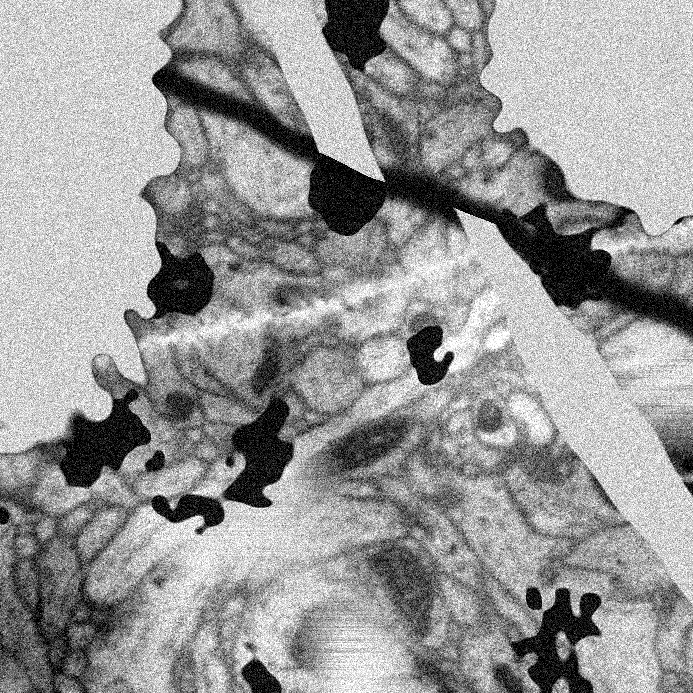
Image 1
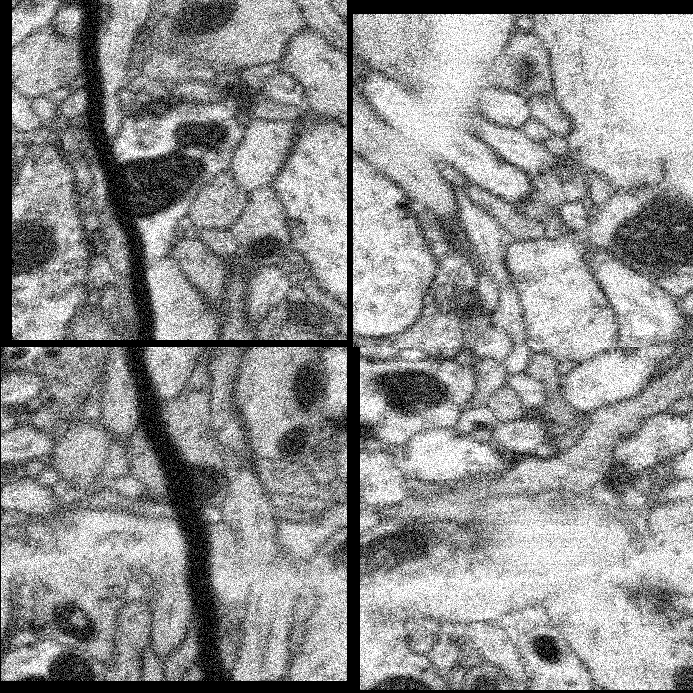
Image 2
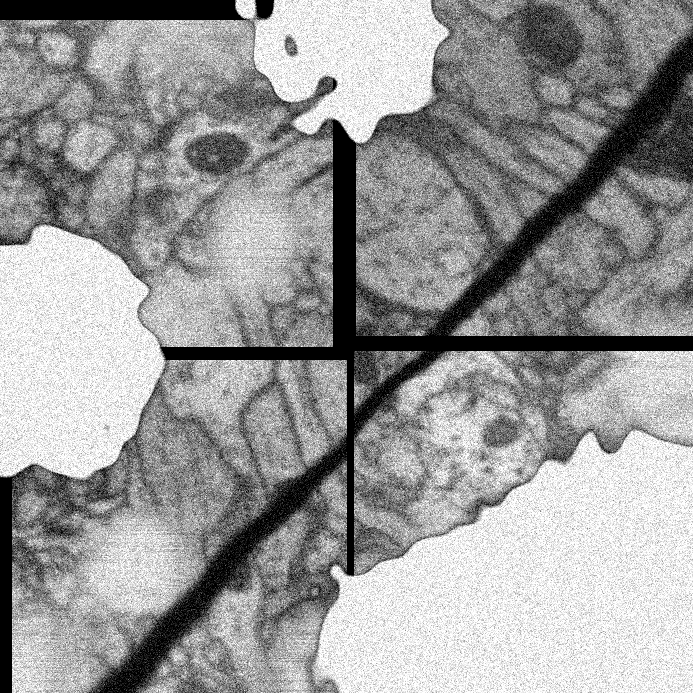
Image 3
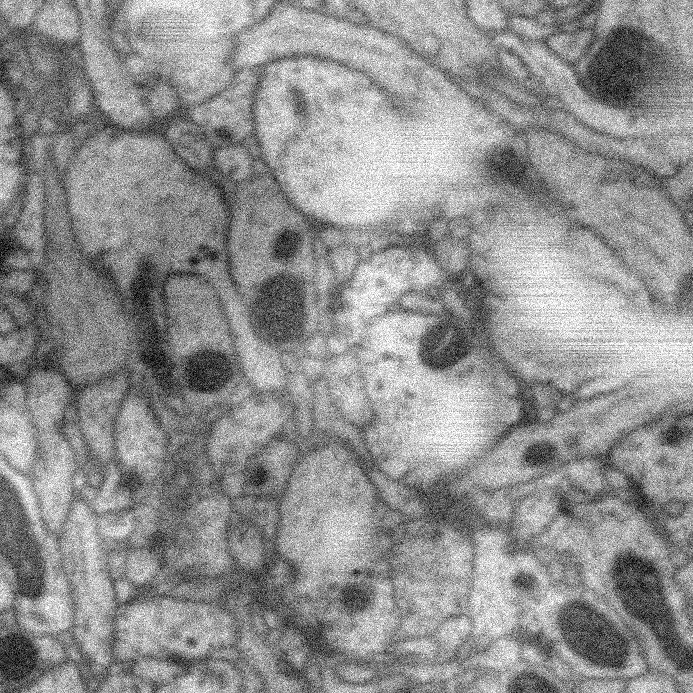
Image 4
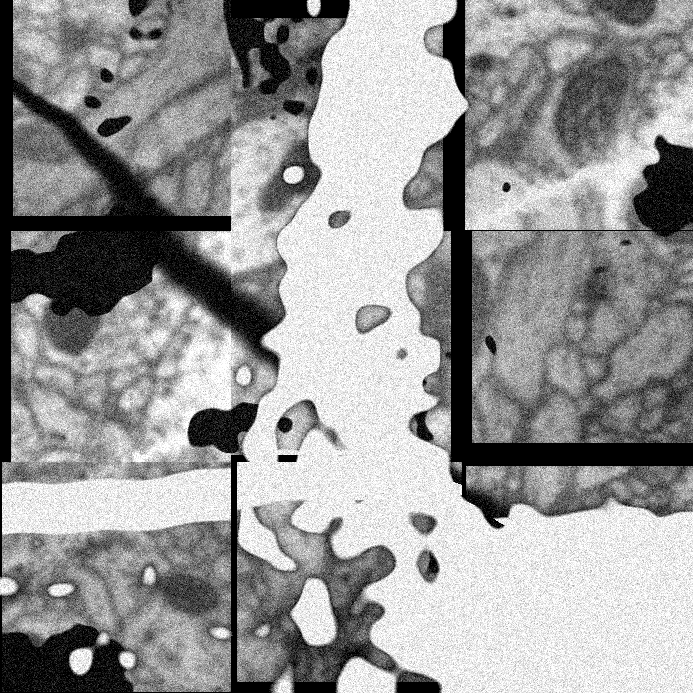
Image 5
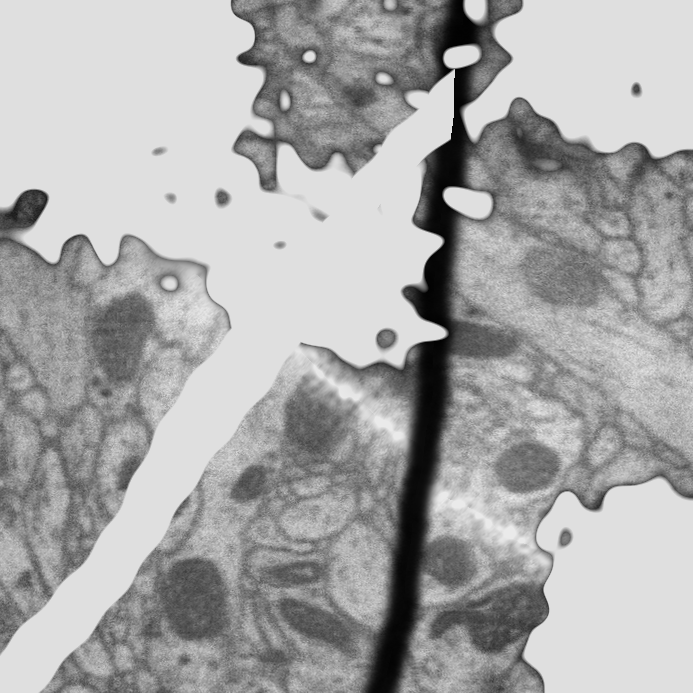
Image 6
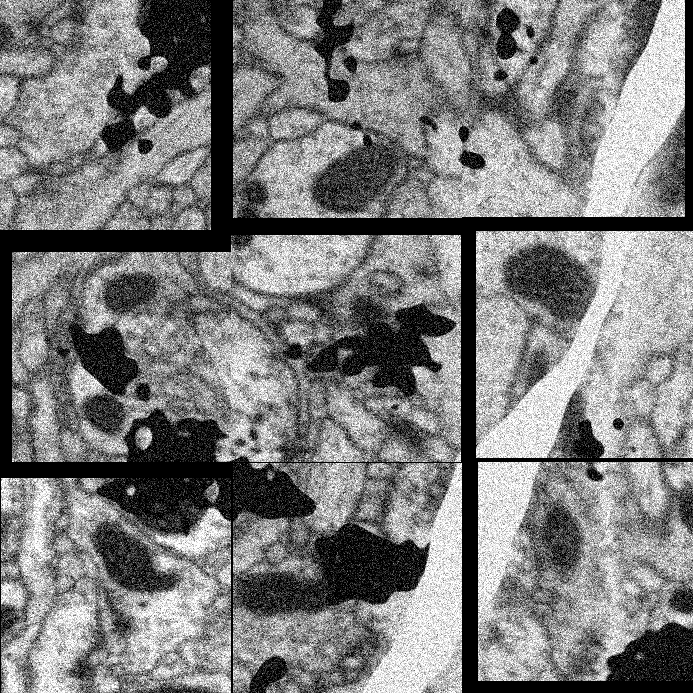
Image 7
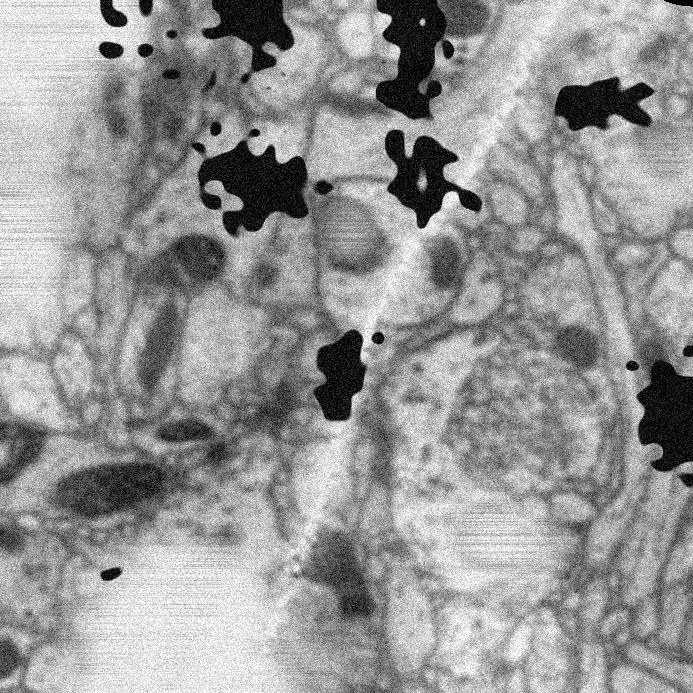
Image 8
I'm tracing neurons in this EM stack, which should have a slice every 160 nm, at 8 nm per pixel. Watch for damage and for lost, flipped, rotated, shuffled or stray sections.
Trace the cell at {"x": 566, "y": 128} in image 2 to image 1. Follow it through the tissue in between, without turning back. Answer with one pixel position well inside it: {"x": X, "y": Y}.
{"x": 468, "y": 12}

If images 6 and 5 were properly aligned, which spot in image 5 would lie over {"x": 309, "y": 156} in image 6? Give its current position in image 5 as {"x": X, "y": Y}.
{"x": 272, "y": 106}

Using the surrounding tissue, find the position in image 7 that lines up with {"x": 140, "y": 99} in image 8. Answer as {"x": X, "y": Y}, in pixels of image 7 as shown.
{"x": 575, "y": 93}

